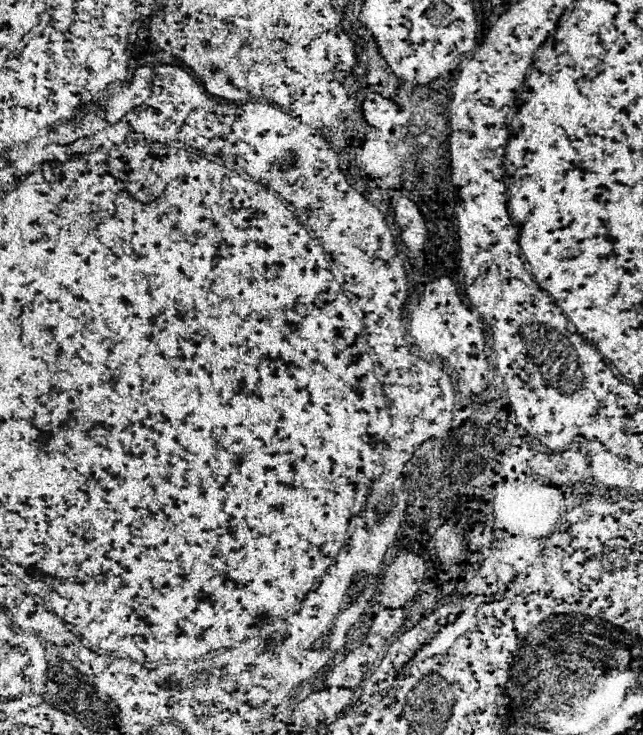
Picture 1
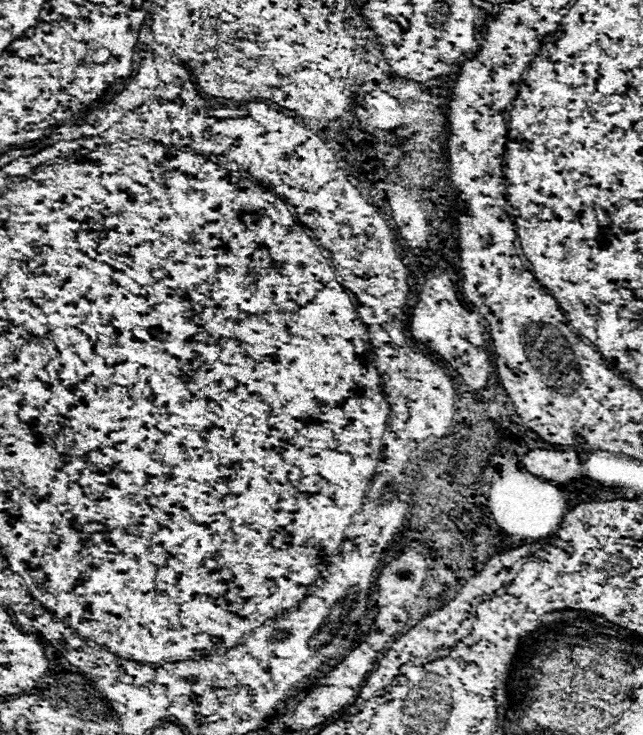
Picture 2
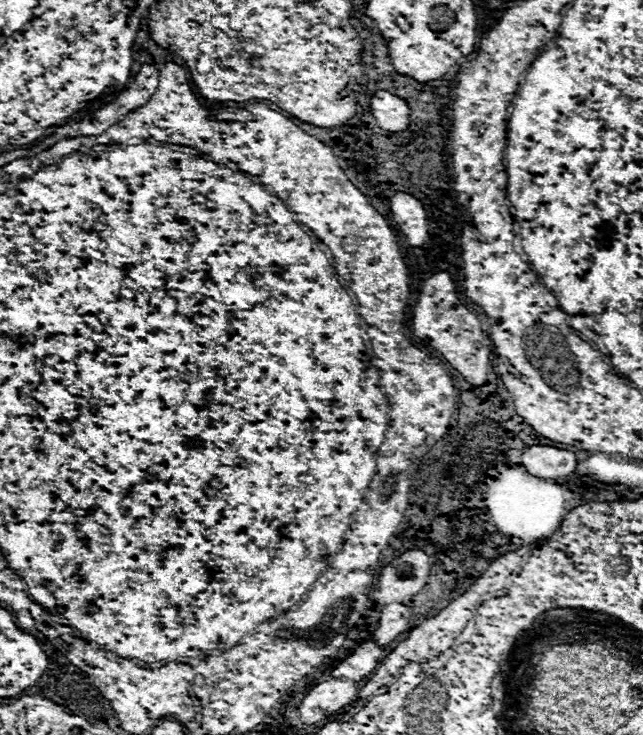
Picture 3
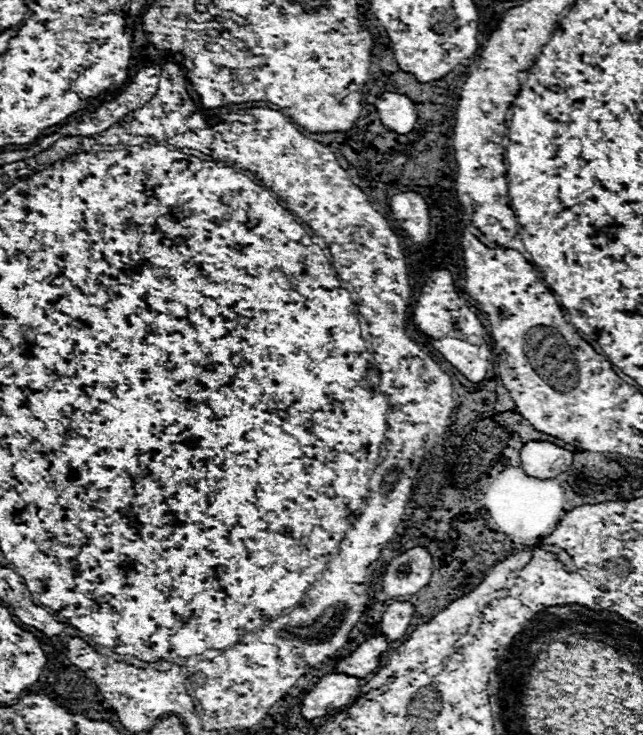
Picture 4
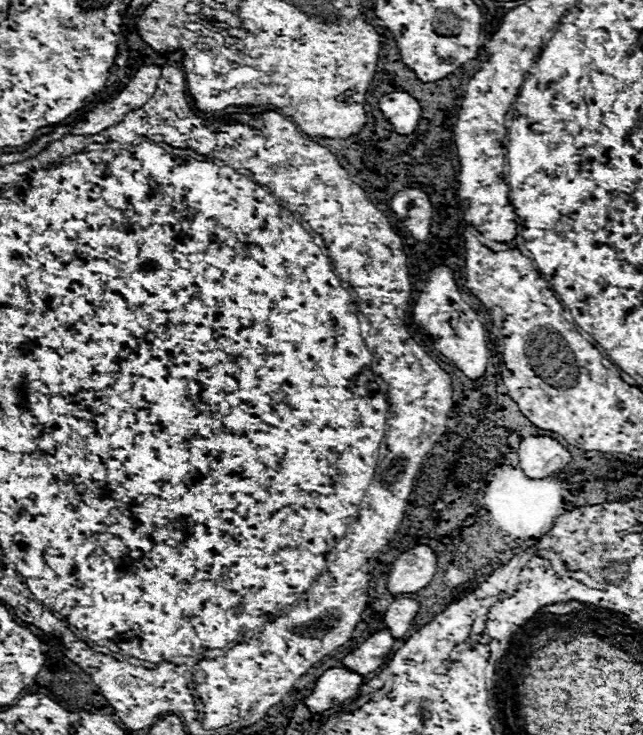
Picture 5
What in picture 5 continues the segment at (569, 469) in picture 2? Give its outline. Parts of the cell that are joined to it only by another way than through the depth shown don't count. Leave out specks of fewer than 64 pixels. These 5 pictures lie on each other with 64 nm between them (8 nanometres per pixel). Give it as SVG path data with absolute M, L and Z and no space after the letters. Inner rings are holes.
M528 436L518 448L520 468L530 478L546 478L570 462L570 452L550 436Z

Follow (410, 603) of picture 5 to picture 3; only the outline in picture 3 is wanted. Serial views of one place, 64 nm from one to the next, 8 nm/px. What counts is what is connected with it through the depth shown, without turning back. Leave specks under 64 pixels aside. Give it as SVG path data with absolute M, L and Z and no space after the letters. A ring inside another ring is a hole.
M388 604L380 614L378 628L374 630L374 642L386 646L392 640L396 640L400 634L408 630L410 616L412 610L406 604Z

